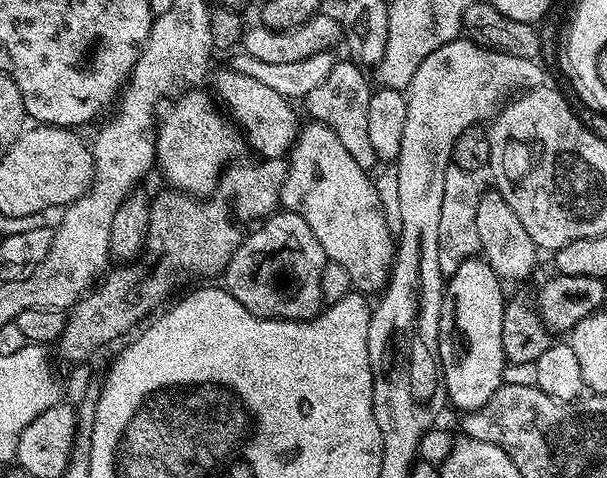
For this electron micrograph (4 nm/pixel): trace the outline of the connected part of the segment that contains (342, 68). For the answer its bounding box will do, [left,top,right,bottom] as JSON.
[305,61,380,172]

